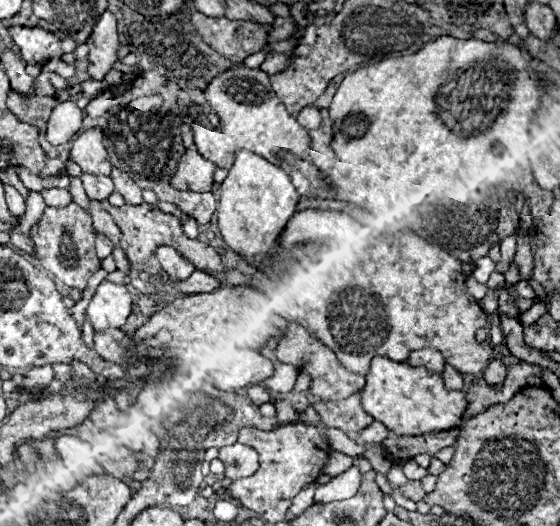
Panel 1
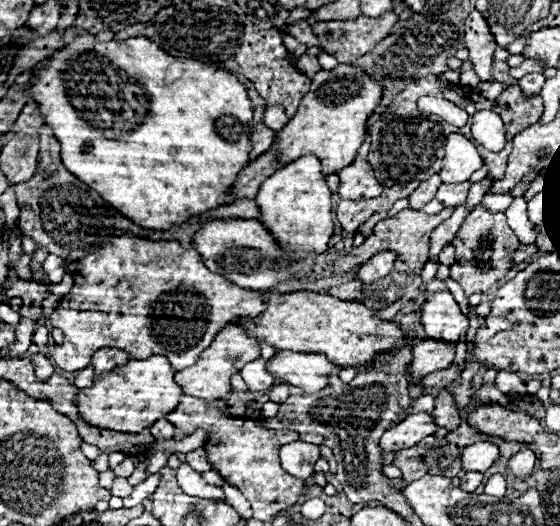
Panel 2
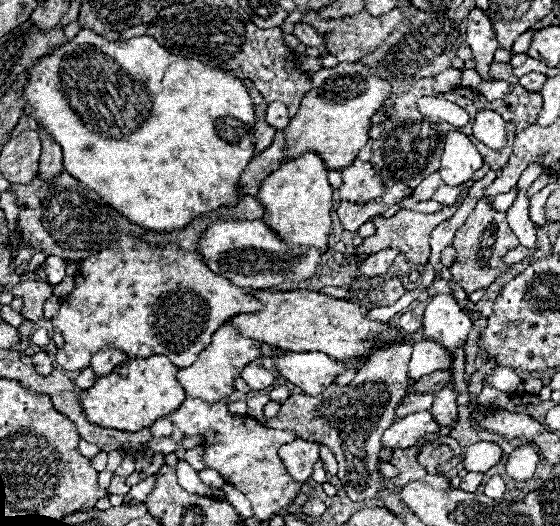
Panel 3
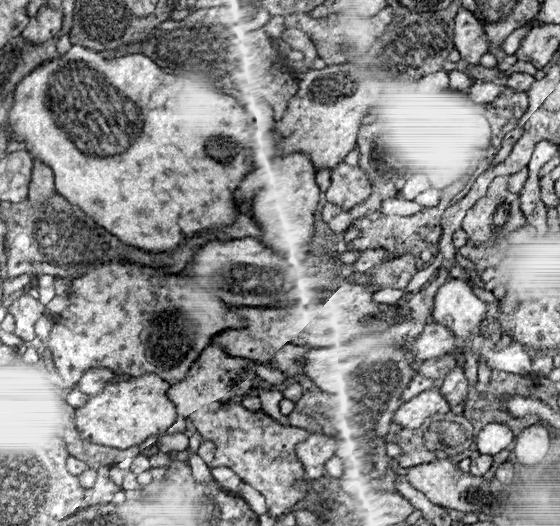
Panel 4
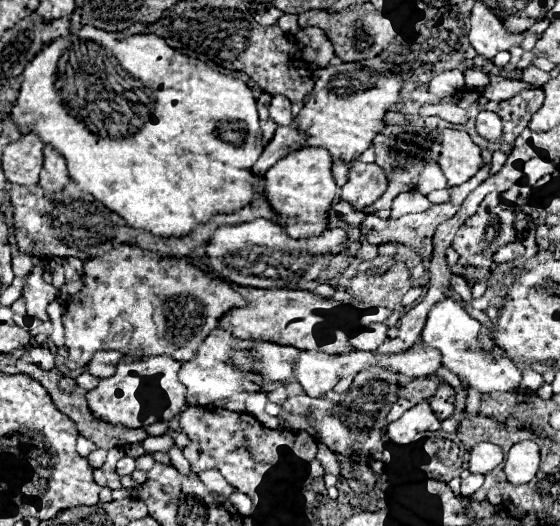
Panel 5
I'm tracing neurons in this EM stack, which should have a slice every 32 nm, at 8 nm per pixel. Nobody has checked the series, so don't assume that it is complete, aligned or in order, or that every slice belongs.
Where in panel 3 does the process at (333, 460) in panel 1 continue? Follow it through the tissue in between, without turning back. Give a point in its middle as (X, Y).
(193, 456)

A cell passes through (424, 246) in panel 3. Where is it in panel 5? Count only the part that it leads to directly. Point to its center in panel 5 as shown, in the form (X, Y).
(416, 231)

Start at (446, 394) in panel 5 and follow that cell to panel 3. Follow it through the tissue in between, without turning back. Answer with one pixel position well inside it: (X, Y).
(445, 407)

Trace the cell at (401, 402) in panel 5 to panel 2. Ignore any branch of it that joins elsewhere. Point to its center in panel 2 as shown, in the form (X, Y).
(425, 403)

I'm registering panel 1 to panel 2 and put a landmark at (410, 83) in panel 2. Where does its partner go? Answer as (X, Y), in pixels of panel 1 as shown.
(171, 81)

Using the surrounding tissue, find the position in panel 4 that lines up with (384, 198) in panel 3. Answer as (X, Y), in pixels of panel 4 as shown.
(370, 201)

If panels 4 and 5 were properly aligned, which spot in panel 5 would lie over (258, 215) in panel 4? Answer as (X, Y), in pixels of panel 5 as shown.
(267, 197)

